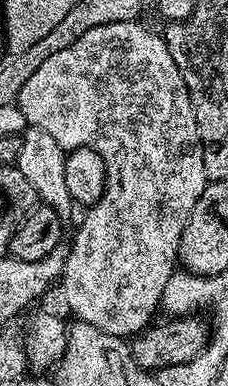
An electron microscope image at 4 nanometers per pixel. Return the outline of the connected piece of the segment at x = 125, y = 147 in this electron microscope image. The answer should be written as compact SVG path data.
M119 21L107 25L95 25L95 29L87 29L79 41L67 45L67 49L59 49L59 53L51 53L34 75L23 85L17 98L17 108L23 113L26 124L35 129L43 129L50 137L55 137L59 145L66 149L86 147L95 149L99 157L103 157L107 169L107 181L103 189L103 197L94 207L84 212L85 220L77 227L77 236L73 244L68 244L65 256L65 268L59 280L59 288L65 294L65 303L77 314L76 318L87 325L95 325L103 333L136 337L154 322L153 313L161 307L163 289L178 266L177 250L183 237L183 225L187 225L187 217L191 217L191 209L195 209L195 201L199 201L199 193L203 193L206 185L203 169L203 149L199 129L195 121L195 113L191 105L191 97L187 93L187 85L179 73L179 65L171 61L171 53L167 53L167 45L160 34L157 35L149 27L144 27L141 21Z

